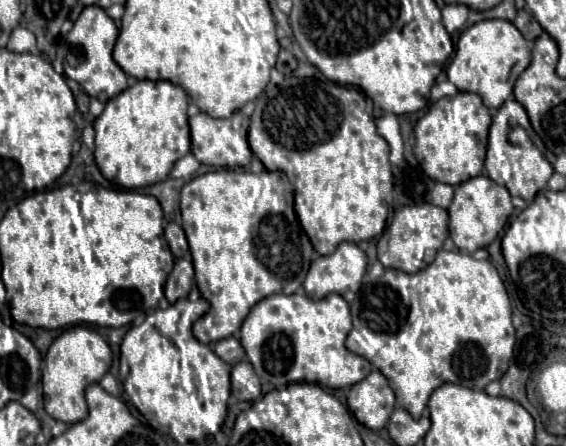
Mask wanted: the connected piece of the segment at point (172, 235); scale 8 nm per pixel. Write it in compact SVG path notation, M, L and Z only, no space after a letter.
M168 223L166 225L166 241L168 241L170 251L172 251L174 257L178 257L178 259L190 259L188 241L186 241L186 235L184 235L182 227L178 227L176 223Z

